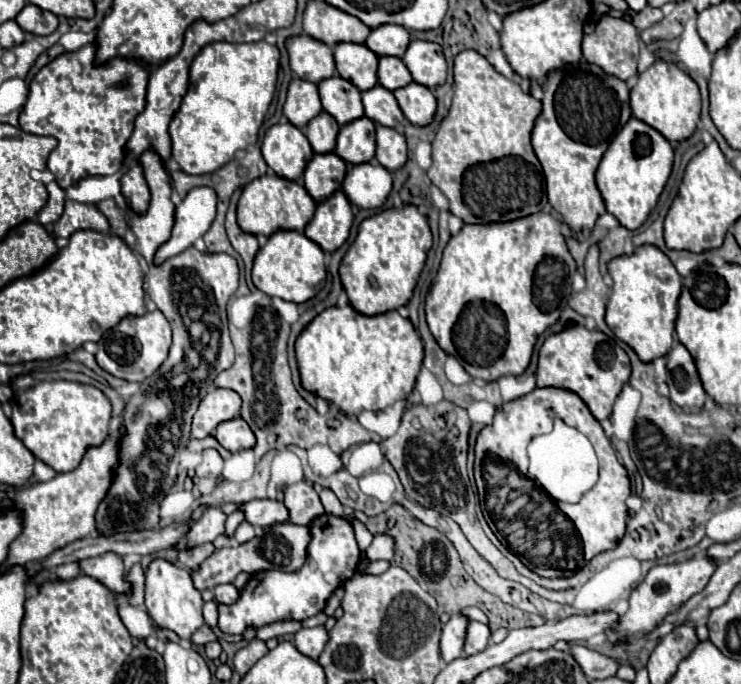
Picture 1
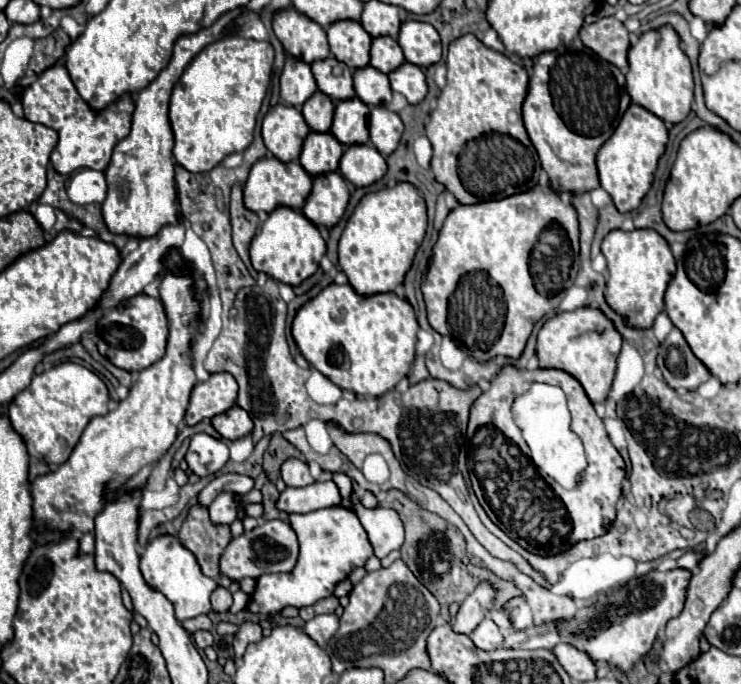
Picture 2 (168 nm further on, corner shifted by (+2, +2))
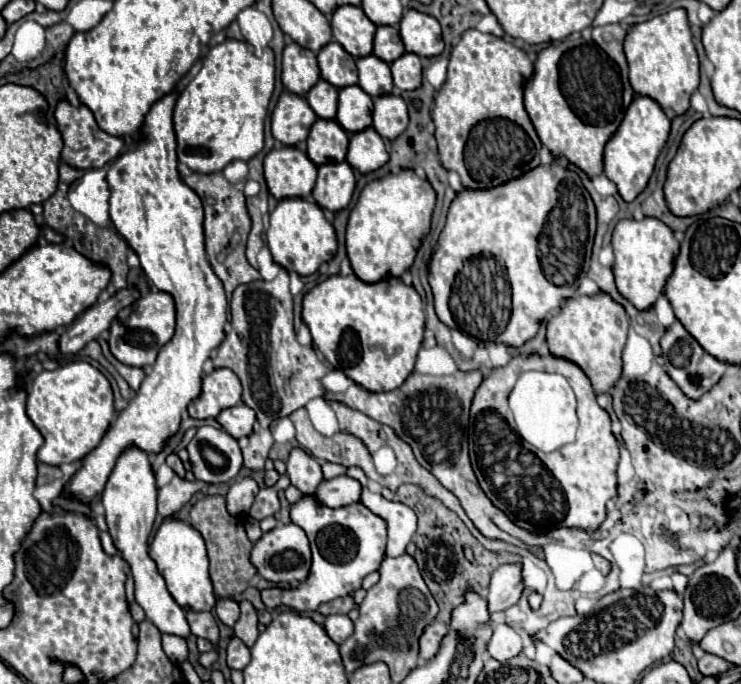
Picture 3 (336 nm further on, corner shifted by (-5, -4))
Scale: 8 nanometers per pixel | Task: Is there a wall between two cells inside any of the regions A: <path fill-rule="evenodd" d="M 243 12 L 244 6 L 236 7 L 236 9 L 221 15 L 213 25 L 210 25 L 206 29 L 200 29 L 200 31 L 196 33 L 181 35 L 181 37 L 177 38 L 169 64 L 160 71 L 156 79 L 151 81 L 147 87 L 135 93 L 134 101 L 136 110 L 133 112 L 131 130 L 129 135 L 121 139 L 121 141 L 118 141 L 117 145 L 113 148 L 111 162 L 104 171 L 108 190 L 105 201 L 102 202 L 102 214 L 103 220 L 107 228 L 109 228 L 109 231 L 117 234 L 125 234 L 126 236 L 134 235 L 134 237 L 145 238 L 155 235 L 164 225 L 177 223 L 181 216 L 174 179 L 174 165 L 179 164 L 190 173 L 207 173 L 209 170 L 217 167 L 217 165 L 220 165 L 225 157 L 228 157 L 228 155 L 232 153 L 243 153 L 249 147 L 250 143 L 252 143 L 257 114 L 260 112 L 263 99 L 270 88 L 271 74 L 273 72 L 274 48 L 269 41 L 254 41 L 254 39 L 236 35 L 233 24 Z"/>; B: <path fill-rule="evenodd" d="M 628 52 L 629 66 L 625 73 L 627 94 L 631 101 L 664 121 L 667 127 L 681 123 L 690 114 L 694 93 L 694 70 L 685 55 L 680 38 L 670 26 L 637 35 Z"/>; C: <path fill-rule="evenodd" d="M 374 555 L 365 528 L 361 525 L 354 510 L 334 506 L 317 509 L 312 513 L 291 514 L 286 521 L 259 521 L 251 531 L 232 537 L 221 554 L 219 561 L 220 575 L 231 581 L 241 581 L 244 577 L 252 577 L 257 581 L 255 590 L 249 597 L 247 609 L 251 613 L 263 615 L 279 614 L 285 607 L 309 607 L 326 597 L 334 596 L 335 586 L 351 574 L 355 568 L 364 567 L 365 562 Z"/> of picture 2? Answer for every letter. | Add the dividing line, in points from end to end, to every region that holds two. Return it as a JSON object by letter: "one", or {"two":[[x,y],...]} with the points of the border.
{"A":{"two":[[234,33],[227,33],[207,44],[186,65],[173,85],[167,114],[176,163]]},"B":"one","C":{"two":[[288,521],[298,543],[296,563],[288,571],[265,572],[256,580]]}}

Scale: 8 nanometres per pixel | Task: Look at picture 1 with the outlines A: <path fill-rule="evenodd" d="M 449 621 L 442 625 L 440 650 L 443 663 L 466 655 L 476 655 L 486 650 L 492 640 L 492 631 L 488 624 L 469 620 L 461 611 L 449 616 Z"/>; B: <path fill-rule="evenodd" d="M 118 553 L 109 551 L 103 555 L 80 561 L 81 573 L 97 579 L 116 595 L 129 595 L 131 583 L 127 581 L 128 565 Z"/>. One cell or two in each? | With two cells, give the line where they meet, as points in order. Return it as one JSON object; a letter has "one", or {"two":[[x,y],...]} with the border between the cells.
{"A":{"two":[[470,620],[465,631],[464,654]]},"B":"one"}

